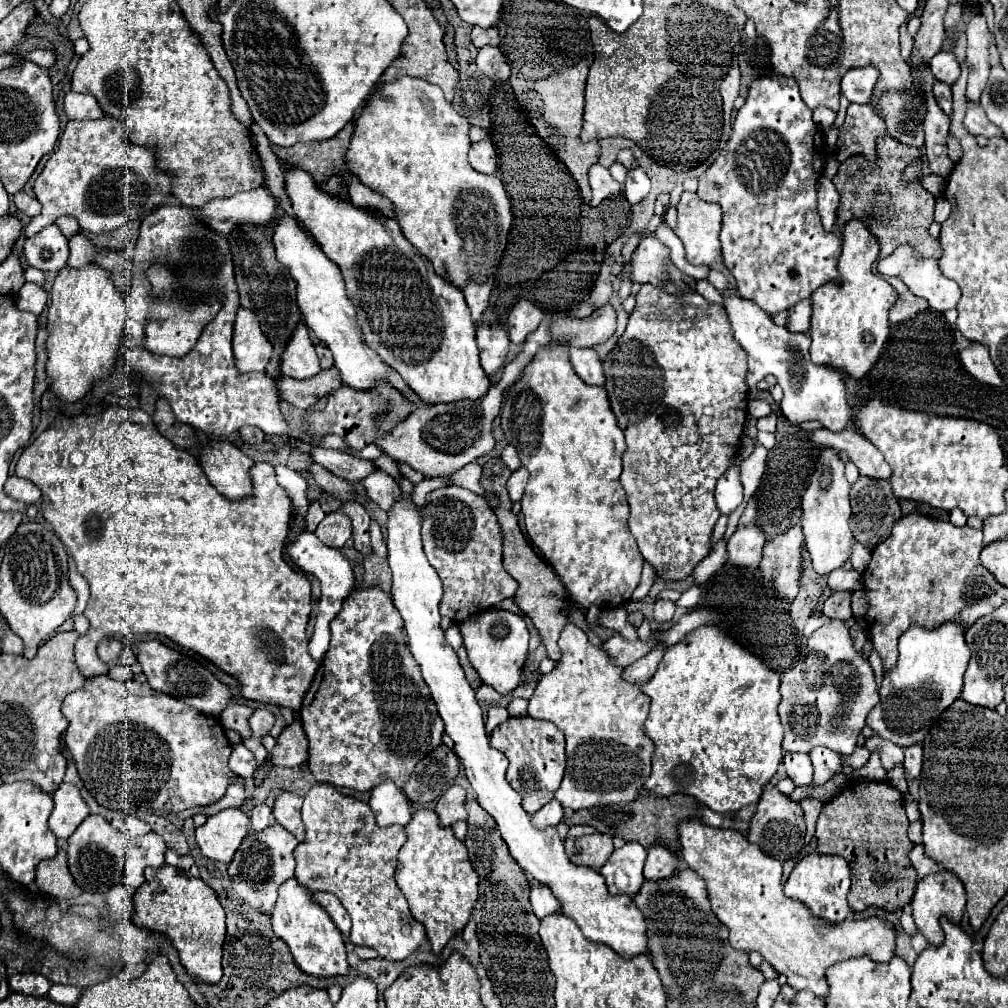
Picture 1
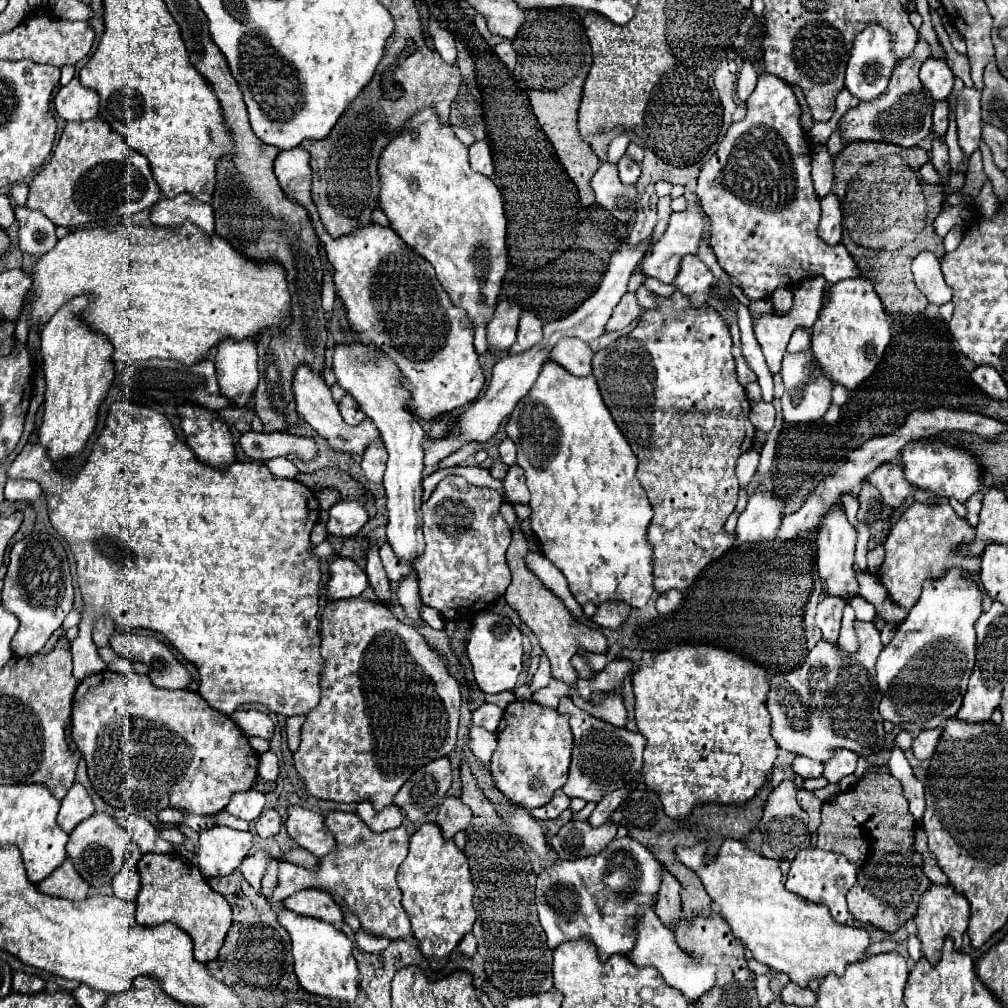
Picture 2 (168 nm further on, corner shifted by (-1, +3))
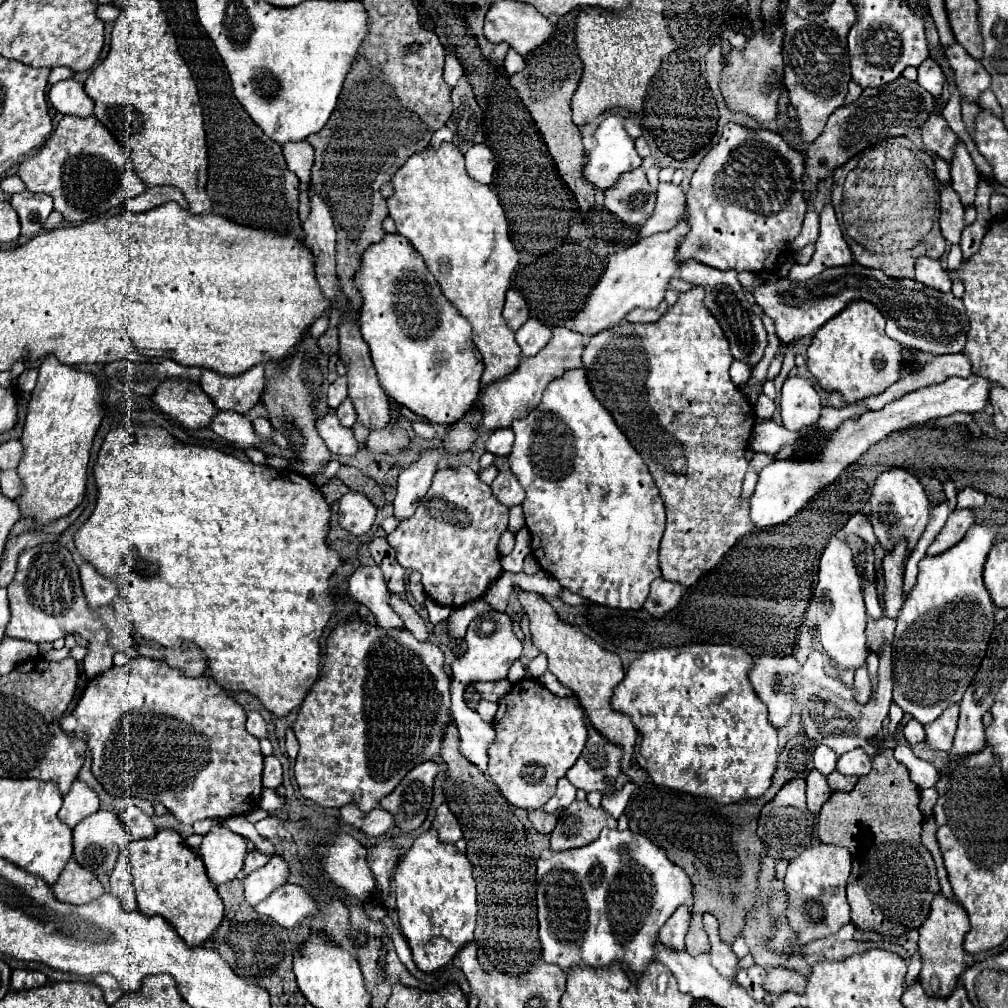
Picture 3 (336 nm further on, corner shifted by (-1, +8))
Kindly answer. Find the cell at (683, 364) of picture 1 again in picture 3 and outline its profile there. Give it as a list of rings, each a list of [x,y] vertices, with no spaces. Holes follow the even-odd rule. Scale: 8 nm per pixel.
[[[694,286],[688,292],[682,292],[678,302],[674,306],[668,308],[666,316],[660,318],[654,324],[620,324],[612,330],[604,330],[594,334],[582,354],[582,362],[584,362],[584,370],[586,370],[586,378],[588,384],[594,392],[594,396],[600,400],[600,404],[612,414],[612,418],[616,420],[618,428],[628,436],[630,444],[634,448],[638,448],[640,456],[644,458],[644,462],[650,468],[650,474],[654,476],[654,482],[662,494],[662,500],[666,504],[666,530],[664,530],[664,538],[660,544],[660,568],[662,568],[662,576],[666,580],[678,582],[682,586],[692,586],[698,582],[698,578],[710,570],[714,570],[720,560],[728,554],[728,550],[748,532],[754,530],[754,524],[750,520],[750,502],[742,500],[742,482],[744,482],[744,472],[748,468],[748,460],[746,460],[746,446],[754,428],[754,412],[752,406],[746,402],[744,394],[732,384],[730,376],[728,376],[728,368],[732,364],[732,354],[728,348],[728,340],[720,328],[720,324],[716,322],[716,318],[708,312],[708,308],[704,306],[704,288],[702,286]]]

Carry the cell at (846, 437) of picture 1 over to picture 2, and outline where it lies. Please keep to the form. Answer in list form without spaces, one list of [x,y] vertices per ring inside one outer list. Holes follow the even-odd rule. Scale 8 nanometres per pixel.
[[[882,463],[882,465],[878,465],[866,479],[872,485],[878,487],[878,491],[882,493],[882,501],[886,501],[894,509],[900,507],[902,501],[910,493],[908,481],[904,481],[902,469],[896,463]]]

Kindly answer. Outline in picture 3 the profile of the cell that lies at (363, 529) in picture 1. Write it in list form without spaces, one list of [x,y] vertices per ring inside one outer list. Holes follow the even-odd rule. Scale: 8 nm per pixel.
[[[392,594],[390,600],[392,600],[392,608],[396,608],[396,612],[402,616],[406,628],[416,636],[416,640],[420,640],[420,642],[428,642],[428,640],[430,640],[430,634],[428,634],[428,630],[426,630],[424,620],[420,618],[420,614],[418,614],[408,602],[396,598],[394,594]]]

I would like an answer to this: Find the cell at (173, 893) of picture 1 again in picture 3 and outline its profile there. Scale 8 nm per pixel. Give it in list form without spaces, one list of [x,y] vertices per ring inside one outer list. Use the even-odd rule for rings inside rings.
[[[172,828],[158,830],[152,838],[132,840],[128,852],[140,912],[162,916],[188,946],[200,946],[224,918],[224,904],[208,880],[200,856]]]

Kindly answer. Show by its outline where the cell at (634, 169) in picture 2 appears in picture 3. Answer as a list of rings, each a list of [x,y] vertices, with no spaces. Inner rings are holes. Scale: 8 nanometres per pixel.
[[[608,116],[600,122],[600,126],[594,134],[594,148],[584,152],[582,176],[594,190],[604,192],[606,188],[612,188],[624,172],[632,172],[640,164],[642,164],[642,158],[638,156],[638,152],[634,148],[634,140],[624,130],[624,118],[622,116]]]

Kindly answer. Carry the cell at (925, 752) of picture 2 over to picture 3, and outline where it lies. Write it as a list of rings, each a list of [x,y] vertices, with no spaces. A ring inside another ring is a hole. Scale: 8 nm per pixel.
[[[954,704],[950,708],[946,708],[932,724],[926,726],[926,744],[934,750],[950,750],[952,748],[952,740],[956,734],[956,724],[958,724],[958,714],[960,714],[960,706]]]

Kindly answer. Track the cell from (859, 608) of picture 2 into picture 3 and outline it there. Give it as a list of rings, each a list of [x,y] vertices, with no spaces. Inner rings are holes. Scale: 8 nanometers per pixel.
[[[868,618],[866,636],[868,636],[870,650],[880,652],[884,644],[892,644],[892,640],[894,640],[894,620],[890,620],[890,618],[880,618],[880,620]]]

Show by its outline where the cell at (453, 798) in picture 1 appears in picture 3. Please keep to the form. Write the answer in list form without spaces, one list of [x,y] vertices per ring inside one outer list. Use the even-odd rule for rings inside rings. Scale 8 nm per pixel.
[[[442,804],[438,810],[436,810],[436,818],[432,822],[432,828],[438,832],[438,838],[442,842],[458,842],[462,838],[462,830],[460,830],[460,824],[458,820],[452,816],[452,812],[448,810],[446,804]]]

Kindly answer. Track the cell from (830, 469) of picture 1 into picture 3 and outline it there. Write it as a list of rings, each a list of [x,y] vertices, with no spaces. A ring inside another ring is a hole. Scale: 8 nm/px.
[[[832,538],[820,558],[820,572],[818,572],[814,600],[816,600],[816,620],[818,620],[816,630],[818,630],[822,650],[828,654],[828,658],[836,660],[838,670],[856,672],[866,660],[868,644],[866,644],[864,630],[866,630],[868,616],[866,616],[862,584],[852,560],[852,552],[848,544],[840,538]],[[828,634],[834,634],[834,636],[828,636]],[[828,638],[834,638],[834,640],[828,640]]]

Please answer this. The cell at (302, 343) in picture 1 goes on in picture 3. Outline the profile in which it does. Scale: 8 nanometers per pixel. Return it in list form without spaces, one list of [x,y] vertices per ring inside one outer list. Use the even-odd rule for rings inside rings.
[[[328,412],[324,418],[320,418],[318,432],[324,444],[330,448],[330,452],[338,456],[353,456],[359,449],[353,431],[340,426],[340,420],[336,418],[334,412]]]

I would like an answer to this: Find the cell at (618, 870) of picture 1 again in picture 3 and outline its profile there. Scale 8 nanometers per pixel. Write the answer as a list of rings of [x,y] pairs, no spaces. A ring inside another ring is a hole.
[[[604,828],[594,842],[582,848],[564,852],[544,850],[536,864],[536,882],[538,936],[542,946],[542,960],[560,966],[564,974],[576,966],[606,968],[618,962],[628,972],[628,978],[636,982],[648,970],[648,964],[656,960],[654,944],[660,928],[674,914],[676,908],[686,906],[688,910],[692,910],[694,904],[694,890],[690,878],[664,856],[662,848],[656,848],[648,838],[630,830],[620,832]]]

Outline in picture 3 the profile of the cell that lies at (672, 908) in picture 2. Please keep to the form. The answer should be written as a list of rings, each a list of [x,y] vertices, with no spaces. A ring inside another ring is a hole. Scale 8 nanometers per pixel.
[[[678,908],[670,916],[668,924],[664,924],[664,928],[660,930],[660,942],[666,948],[670,948],[670,950],[682,952],[688,926],[690,926],[690,912],[688,912],[688,908]]]

